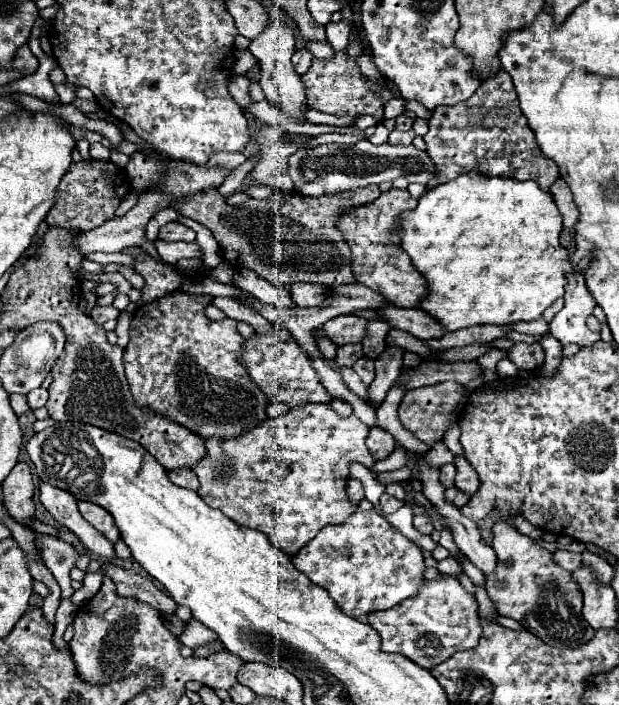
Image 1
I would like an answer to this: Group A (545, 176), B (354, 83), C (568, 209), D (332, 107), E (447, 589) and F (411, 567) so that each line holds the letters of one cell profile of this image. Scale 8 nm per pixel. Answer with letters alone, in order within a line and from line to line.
A
B D
C
E
F

